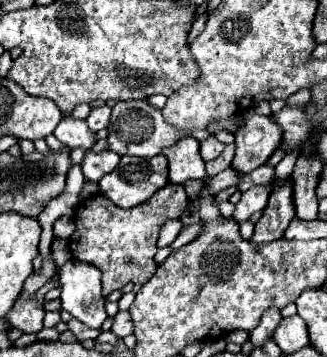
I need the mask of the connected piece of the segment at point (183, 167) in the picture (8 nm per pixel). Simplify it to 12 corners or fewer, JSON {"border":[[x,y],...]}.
{"border":[[184,136],[162,150],[170,162],[168,178],[182,184],[206,178],[200,142]]}

